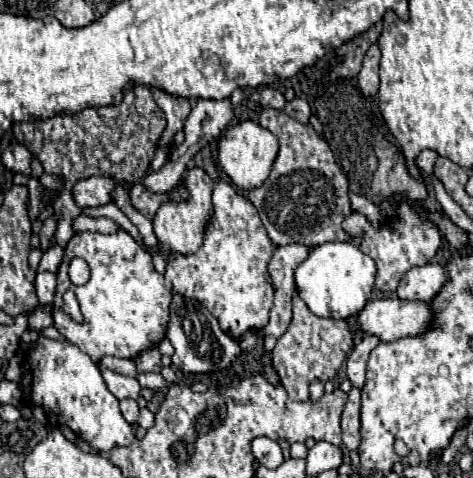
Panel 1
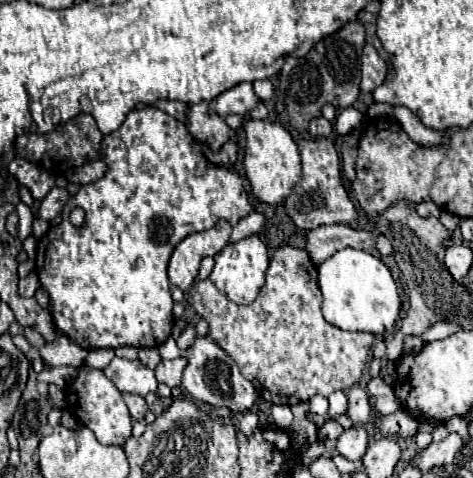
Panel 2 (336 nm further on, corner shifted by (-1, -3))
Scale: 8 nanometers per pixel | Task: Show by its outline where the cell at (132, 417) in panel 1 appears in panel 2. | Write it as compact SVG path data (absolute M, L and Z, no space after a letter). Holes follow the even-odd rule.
M123 393L123 399L125 399L125 403L127 403L129 411L131 411L131 417L133 417L135 421L143 421L145 413L149 411L145 399L143 399L141 395L133 395L133 393Z

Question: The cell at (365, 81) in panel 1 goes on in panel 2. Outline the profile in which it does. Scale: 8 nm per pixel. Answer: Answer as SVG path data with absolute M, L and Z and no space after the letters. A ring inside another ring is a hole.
M365 43L363 47L363 57L361 57L361 71L363 71L363 77L361 77L361 91L365 93L371 93L373 89L377 89L383 81L385 81L385 75L387 75L387 65L385 61L379 57L379 53L375 51L373 45Z

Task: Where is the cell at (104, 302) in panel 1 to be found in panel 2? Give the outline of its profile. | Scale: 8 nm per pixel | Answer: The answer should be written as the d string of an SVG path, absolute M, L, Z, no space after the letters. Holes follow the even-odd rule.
M153 105L131 109L117 131L103 135L101 157L107 165L105 175L95 183L81 185L73 201L69 199L63 207L61 223L37 241L35 269L41 287L49 295L53 323L63 335L83 349L117 349L123 345L159 347L165 343L175 325L167 279L167 263L173 247L189 233L213 227L217 219L225 219L235 227L239 219L253 213L243 179L233 169L237 151L239 145L235 141L227 141L219 151L211 151L205 143L193 139L185 123ZM73 207L85 209L85 223L81 227L69 221Z

